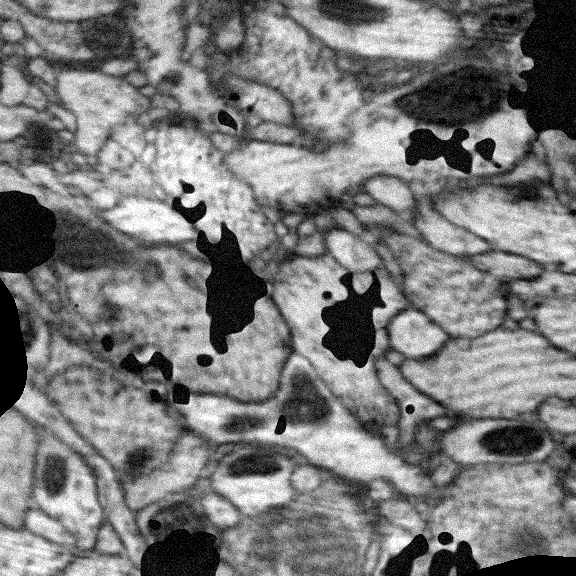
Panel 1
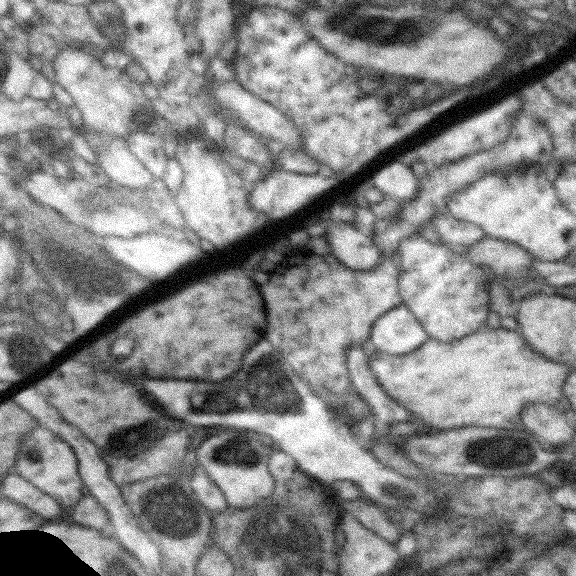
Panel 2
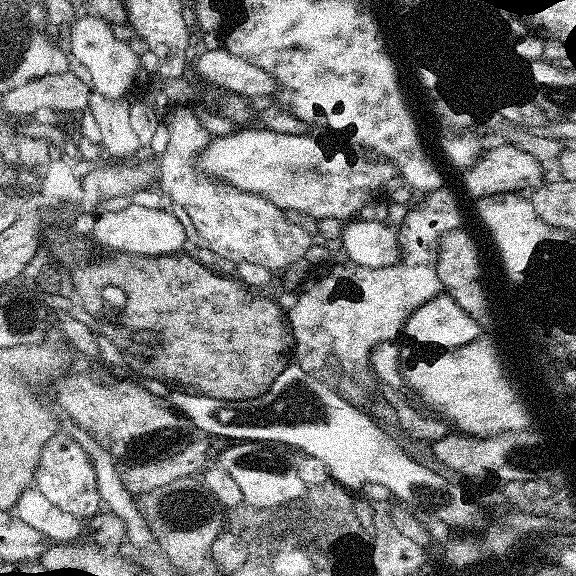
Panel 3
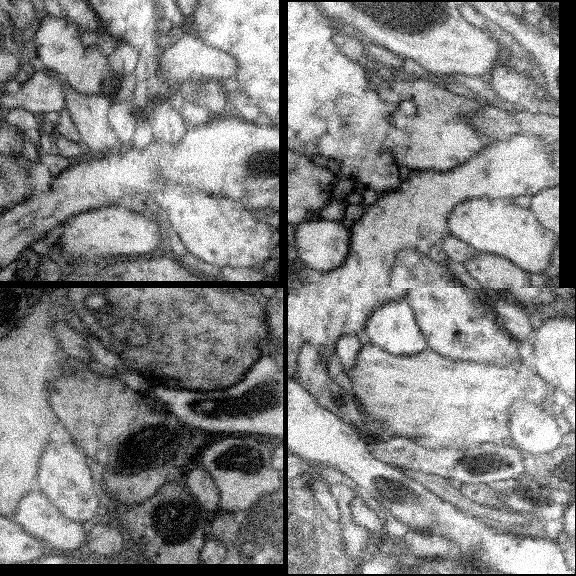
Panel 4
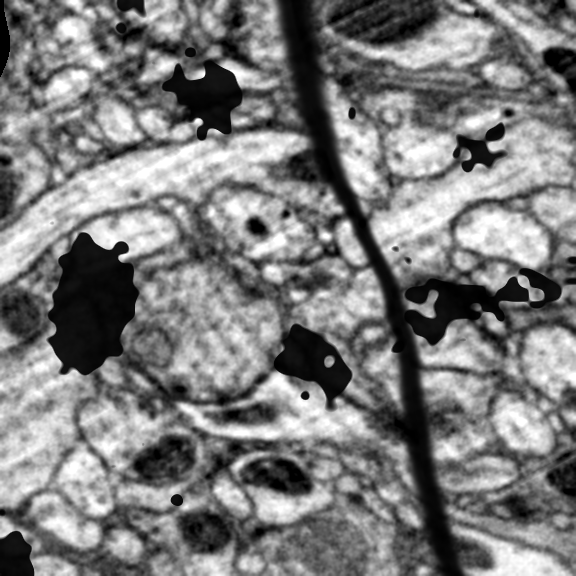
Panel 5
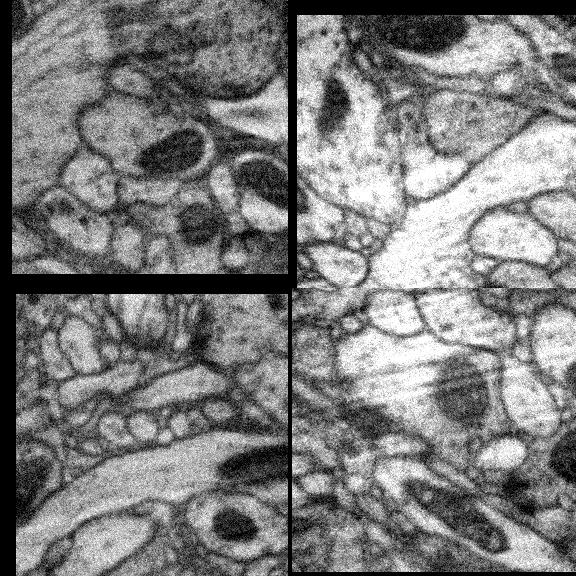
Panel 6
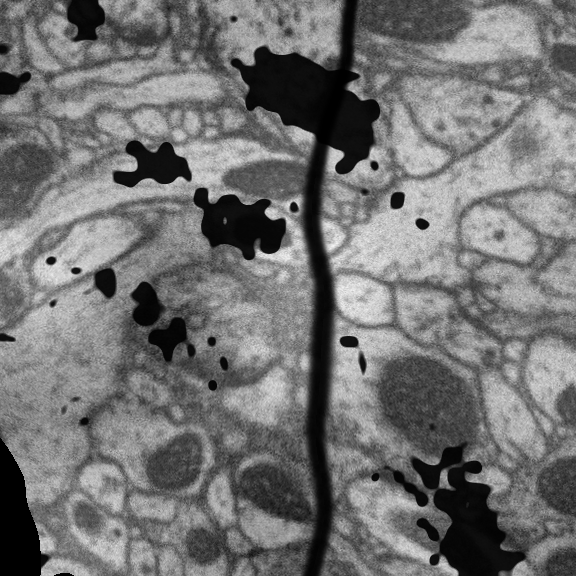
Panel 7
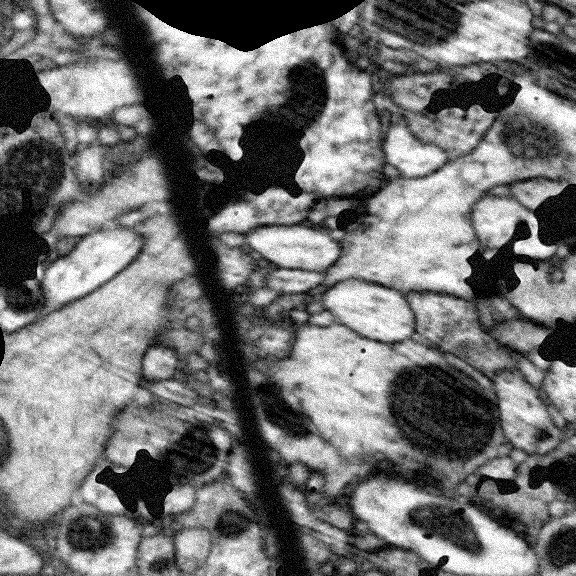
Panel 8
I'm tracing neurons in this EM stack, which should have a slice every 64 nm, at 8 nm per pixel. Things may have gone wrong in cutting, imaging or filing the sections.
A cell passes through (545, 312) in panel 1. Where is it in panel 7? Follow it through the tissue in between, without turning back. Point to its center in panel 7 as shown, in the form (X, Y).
(566, 384)

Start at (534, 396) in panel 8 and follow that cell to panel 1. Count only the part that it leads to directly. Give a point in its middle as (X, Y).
(557, 415)

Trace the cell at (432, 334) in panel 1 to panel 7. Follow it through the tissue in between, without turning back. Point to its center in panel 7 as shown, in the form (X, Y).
(363, 300)

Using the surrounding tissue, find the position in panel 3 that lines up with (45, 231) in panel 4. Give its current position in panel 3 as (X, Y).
(64, 234)

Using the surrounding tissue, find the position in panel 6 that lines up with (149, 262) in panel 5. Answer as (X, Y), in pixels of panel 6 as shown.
(141, 561)

